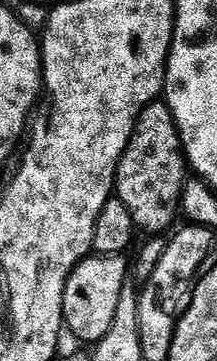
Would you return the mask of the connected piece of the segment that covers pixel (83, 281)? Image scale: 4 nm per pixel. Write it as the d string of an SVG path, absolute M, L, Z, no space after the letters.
M88 257L70 275L64 293L64 327L78 339L97 345L116 320L121 291L128 282L128 263L122 257Z

